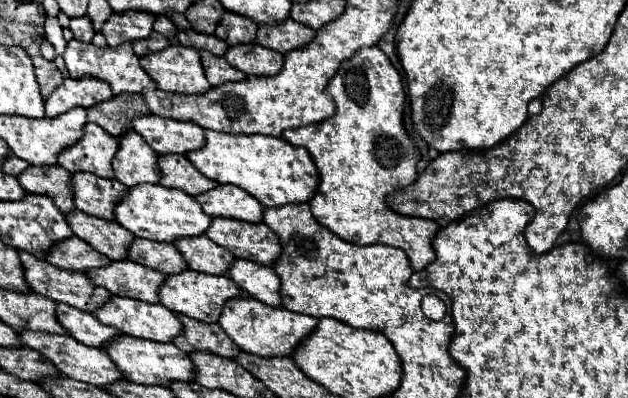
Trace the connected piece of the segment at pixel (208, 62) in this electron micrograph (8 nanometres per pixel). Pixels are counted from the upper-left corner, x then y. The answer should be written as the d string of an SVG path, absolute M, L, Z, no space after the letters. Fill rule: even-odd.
M200 52L200 56L202 56L202 66L204 66L204 72L206 72L206 78L208 78L210 86L222 86L226 82L242 82L242 80L246 80L246 74L232 68L226 62L226 58L212 56L210 52Z

